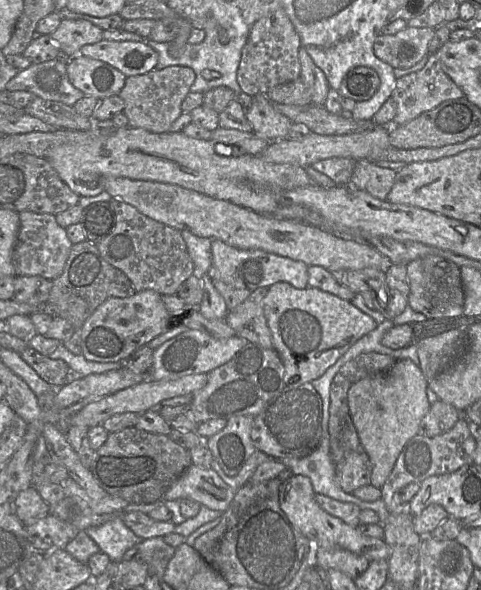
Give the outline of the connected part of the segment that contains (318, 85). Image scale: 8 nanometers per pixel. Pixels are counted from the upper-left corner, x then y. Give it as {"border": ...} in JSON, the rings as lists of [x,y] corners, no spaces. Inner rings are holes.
{"border":[[[304,47],[299,48],[300,79],[306,86],[312,104],[323,106],[330,89],[324,72],[318,68]]]}

